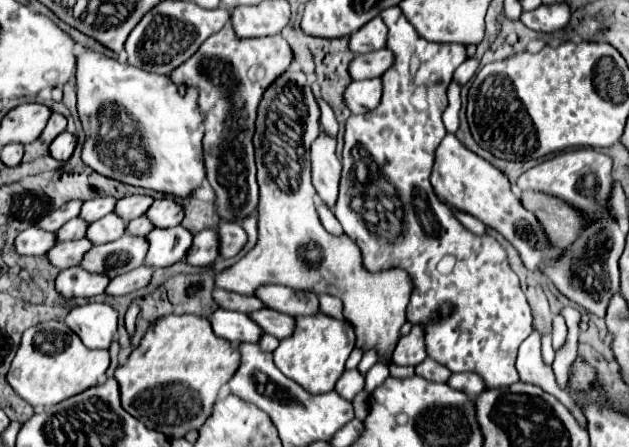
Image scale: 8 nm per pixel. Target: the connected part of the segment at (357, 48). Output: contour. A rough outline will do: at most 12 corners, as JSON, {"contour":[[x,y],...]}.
{"contour":[[381,17],[349,37],[353,53],[371,53],[387,45]]}

